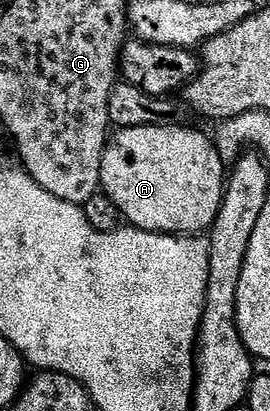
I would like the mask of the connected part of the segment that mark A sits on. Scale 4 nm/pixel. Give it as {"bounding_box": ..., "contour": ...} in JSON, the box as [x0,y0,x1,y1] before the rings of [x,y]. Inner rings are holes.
{"bounding_box":[100,124,226,234],"contour":[[[171,124],[170,126],[134,126],[133,128],[122,128],[111,133],[110,139],[104,145],[102,154],[102,174],[100,175],[100,186],[103,195],[109,196],[118,206],[121,217],[131,227],[141,228],[143,232],[167,232],[169,234],[204,234],[212,227],[213,220],[218,218],[220,207],[224,201],[224,190],[226,187],[226,161],[220,157],[220,151],[216,148],[213,137],[204,132],[199,132],[196,128],[188,128],[184,124]],[[200,192],[208,192],[208,216],[200,220]]]}

